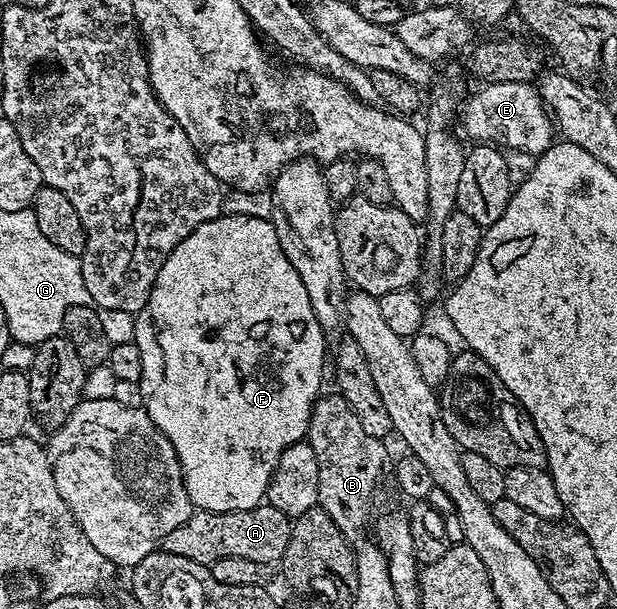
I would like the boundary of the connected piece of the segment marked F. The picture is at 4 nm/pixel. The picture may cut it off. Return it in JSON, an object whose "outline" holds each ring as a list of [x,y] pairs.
{"outline":[[[223,214],[196,226],[196,230],[188,234],[188,238],[184,238],[184,242],[180,242],[180,246],[176,246],[172,254],[166,256],[164,266],[160,266],[156,274],[156,282],[152,286],[148,302],[133,320],[132,343],[140,350],[142,366],[142,377],[136,388],[137,391],[142,391],[141,403],[148,418],[152,418],[152,422],[164,433],[168,442],[172,442],[180,458],[184,486],[195,509],[206,512],[242,511],[252,510],[263,503],[272,474],[280,462],[280,454],[284,454],[288,446],[307,439],[310,415],[314,403],[323,391],[322,367],[325,364],[327,367],[328,364],[328,338],[322,332],[320,322],[316,322],[316,314],[312,314],[312,302],[308,302],[308,290],[304,290],[300,274],[296,274],[284,250],[280,250],[280,238],[276,238],[273,223],[264,217]]]}

